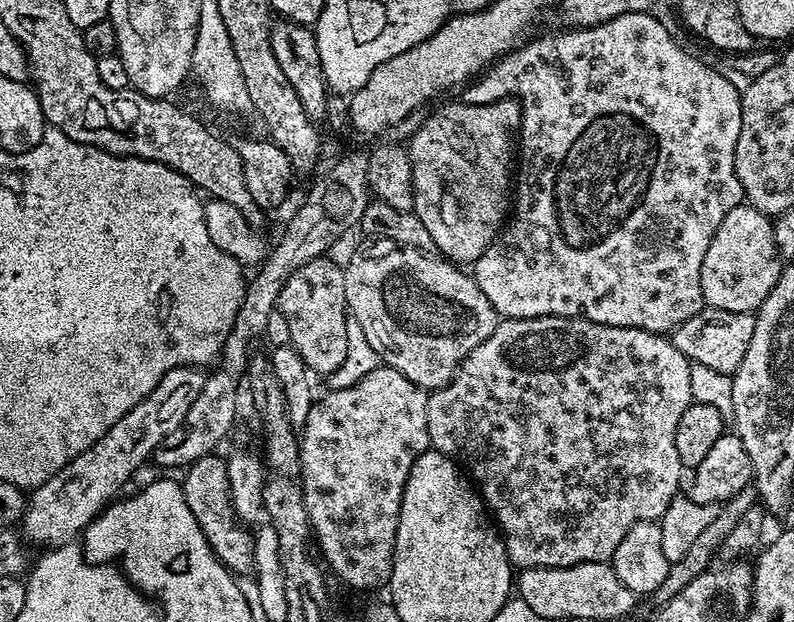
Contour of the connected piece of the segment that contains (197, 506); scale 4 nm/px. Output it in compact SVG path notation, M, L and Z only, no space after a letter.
M220 454L203 456L193 464L187 465L184 474L182 487L186 494L186 504L190 506L190 512L194 514L194 518L198 518L202 526L202 534L206 534L210 546L216 551L216 557L228 567L229 572L237 577L249 575L256 567L254 536L236 517L236 511L232 505L227 459Z

